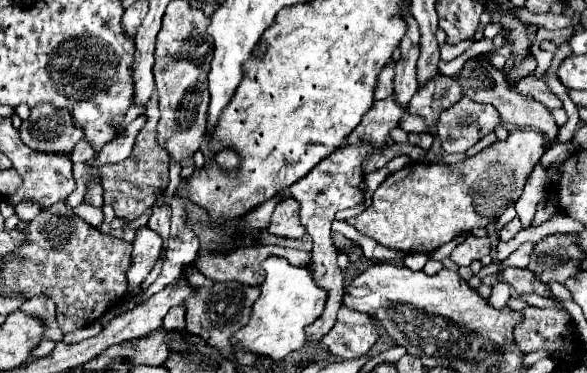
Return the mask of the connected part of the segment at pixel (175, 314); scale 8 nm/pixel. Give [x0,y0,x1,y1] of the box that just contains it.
[163,306,185,330]

